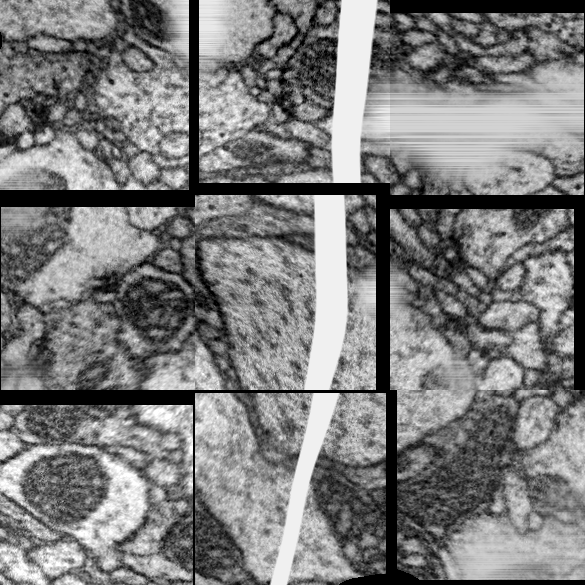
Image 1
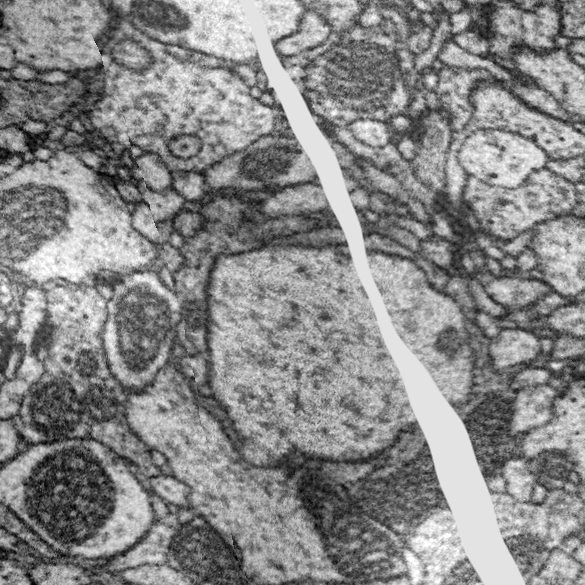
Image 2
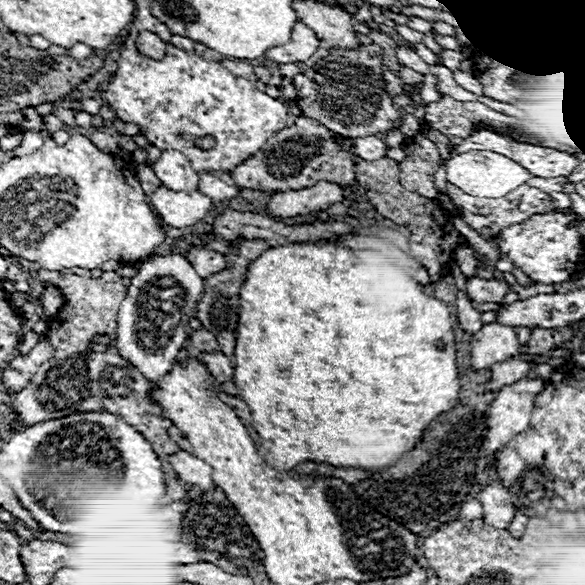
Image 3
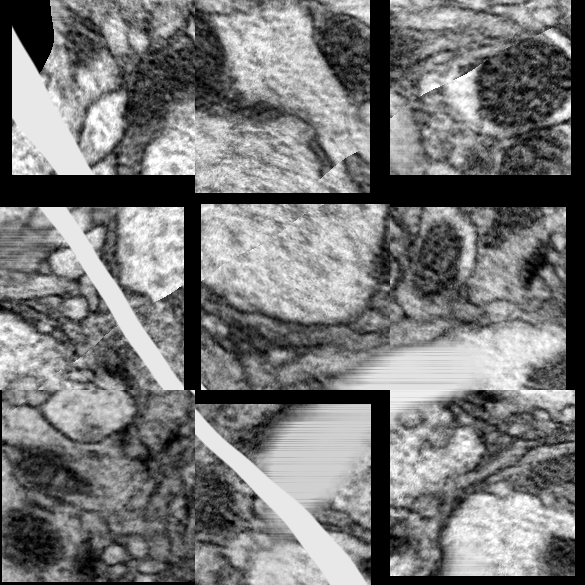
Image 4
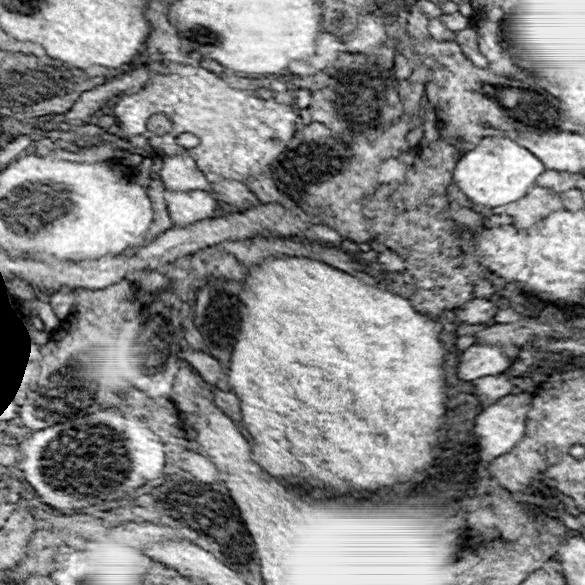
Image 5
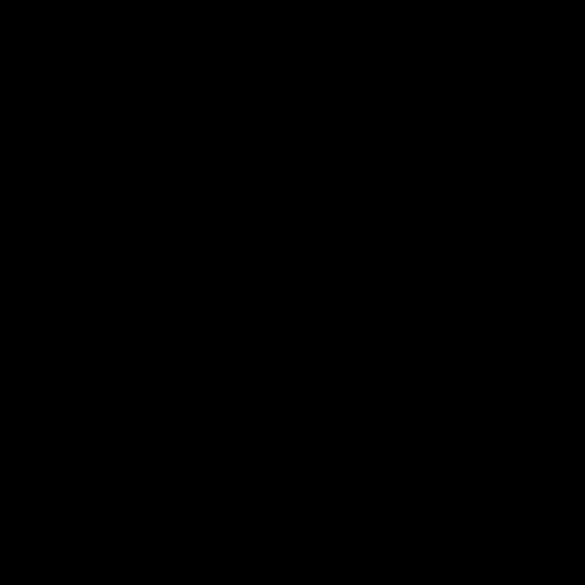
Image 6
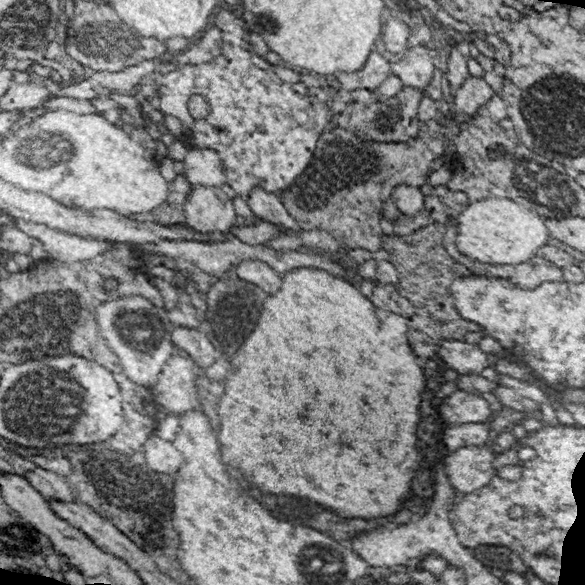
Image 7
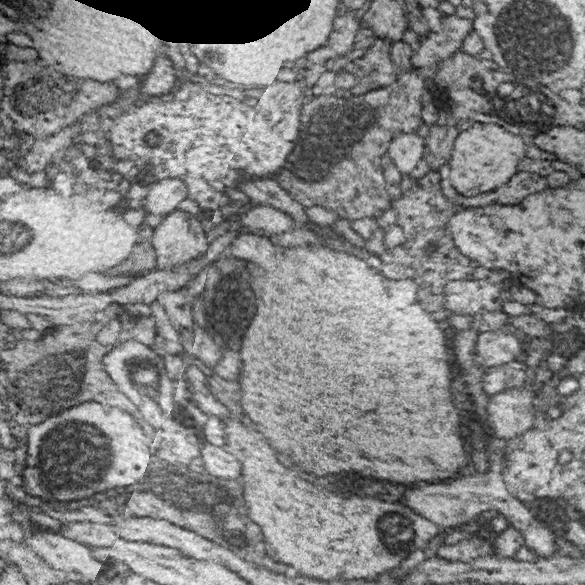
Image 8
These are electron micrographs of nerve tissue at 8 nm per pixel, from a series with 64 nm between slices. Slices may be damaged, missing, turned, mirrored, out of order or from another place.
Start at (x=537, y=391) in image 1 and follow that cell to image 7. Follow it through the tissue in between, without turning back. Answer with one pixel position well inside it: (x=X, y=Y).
(x=473, y=434)

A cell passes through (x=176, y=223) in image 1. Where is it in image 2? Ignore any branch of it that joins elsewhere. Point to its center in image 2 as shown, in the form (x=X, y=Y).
(x=186, y=225)

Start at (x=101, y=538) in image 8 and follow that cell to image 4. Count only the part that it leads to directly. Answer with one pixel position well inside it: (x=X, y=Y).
(x=449, y=16)

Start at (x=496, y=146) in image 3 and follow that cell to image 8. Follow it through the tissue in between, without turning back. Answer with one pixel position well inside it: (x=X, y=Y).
(x=573, y=146)

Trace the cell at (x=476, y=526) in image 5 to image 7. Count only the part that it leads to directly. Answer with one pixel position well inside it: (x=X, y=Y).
(x=433, y=563)

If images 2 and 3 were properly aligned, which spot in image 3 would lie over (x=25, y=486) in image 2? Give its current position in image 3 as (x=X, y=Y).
(x=28, y=464)

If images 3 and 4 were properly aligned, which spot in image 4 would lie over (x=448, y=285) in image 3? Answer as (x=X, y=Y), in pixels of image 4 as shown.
(x=104, y=316)

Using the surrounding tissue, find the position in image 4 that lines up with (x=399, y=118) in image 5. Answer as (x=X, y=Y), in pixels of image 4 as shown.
(x=188, y=464)

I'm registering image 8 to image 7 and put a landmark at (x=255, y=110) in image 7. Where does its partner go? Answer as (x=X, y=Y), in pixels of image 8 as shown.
(x=213, y=129)

